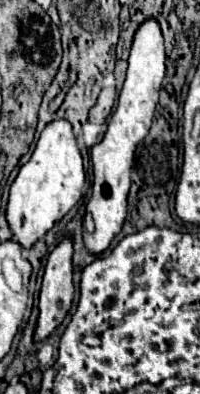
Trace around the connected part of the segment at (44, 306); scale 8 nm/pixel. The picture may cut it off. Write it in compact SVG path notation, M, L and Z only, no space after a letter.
M63 239L49 255L45 275L39 291L39 319L33 333L33 341L45 341L63 323L73 303L73 245L71 239Z

